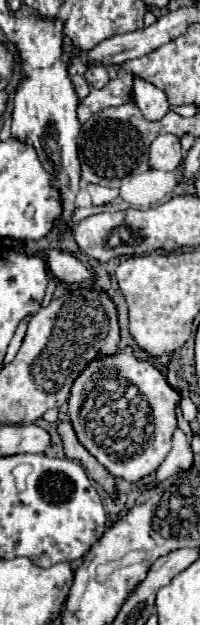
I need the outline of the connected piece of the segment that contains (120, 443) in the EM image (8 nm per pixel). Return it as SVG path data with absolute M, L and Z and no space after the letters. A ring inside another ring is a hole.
M130 345L116 351L116 355L106 355L104 359L94 359L88 363L88 367L74 379L72 391L70 391L70 423L80 439L80 443L98 459L100 465L108 469L110 475L122 477L126 481L140 481L154 473L166 455L170 453L170 439L176 423L174 407L180 403L180 395L176 389L172 389L154 363L134 357L134 349ZM112 371L126 379L128 383L136 383L140 393L150 403L150 419L134 419L134 415L98 415L92 407L94 399L94 385L98 385L98 375ZM98 415L98 417L96 417ZM96 417L96 419L94 419Z

